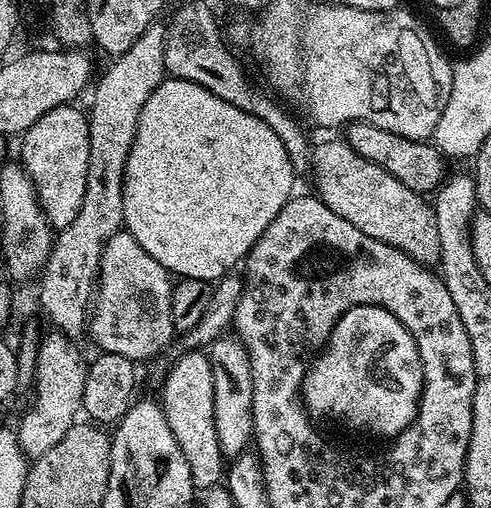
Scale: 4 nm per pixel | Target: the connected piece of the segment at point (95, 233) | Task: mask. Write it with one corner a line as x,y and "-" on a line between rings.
162,23
150,24
120,56
110,61
111,65
103,72
103,77
96,79
93,84
95,93
91,96
91,112
86,113
89,126
89,170
85,178
85,198
81,198
81,210
77,210
77,218
69,222
69,226
58,229
54,237
51,253
46,264
41,269
39,284
39,304
47,315
47,320
59,332
46,333
45,339
39,345
36,358
36,374
33,385
35,392
35,405
19,420
17,435
19,446
28,461
34,462
49,454
65,434
77,422
75,415
80,415
83,407
83,395
85,394
85,378
87,377
88,361
83,360
83,352
67,336
84,335
89,324
88,309
92,307
93,297
97,292
99,279
99,263
103,253
103,244
109,242
114,232
124,227
123,222
123,175
125,174
125,162
129,158
129,150
133,146
133,138
137,134
137,122
141,118
141,106
145,106
145,98
153,94
153,90
165,79
165,46
167,30

